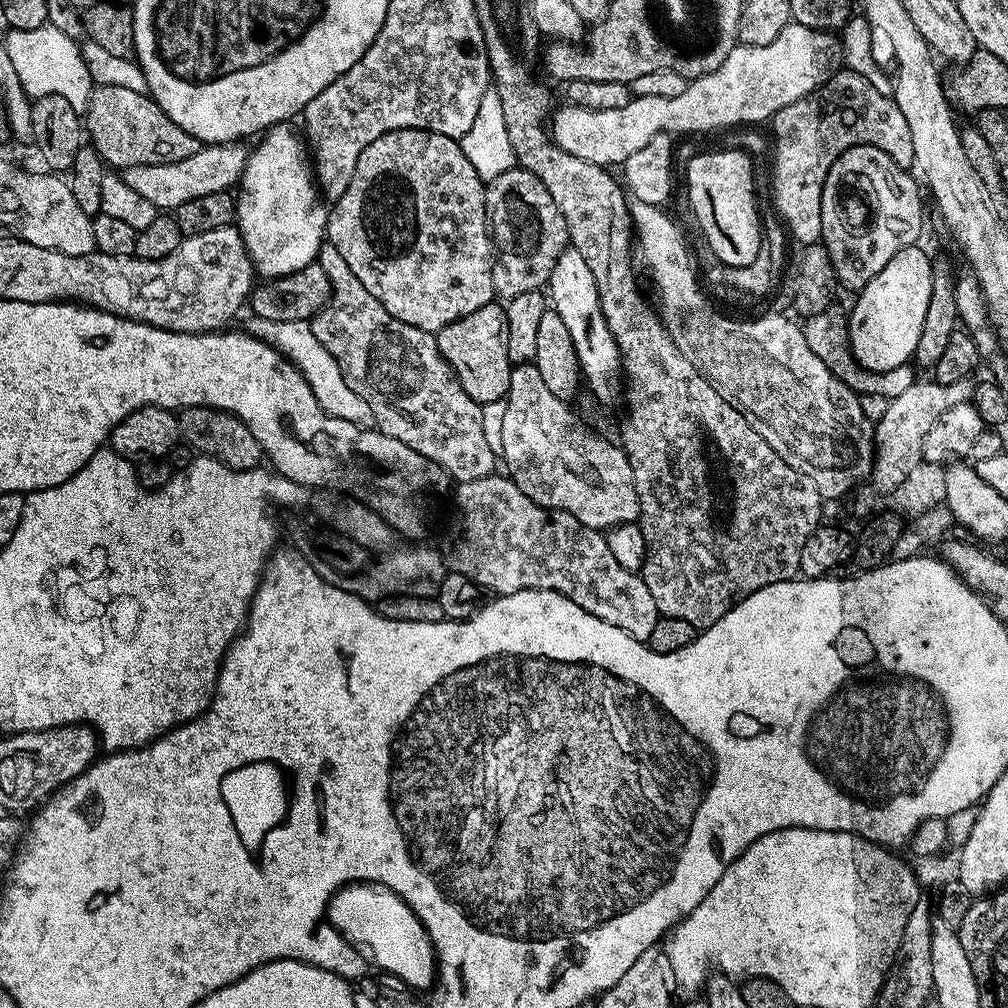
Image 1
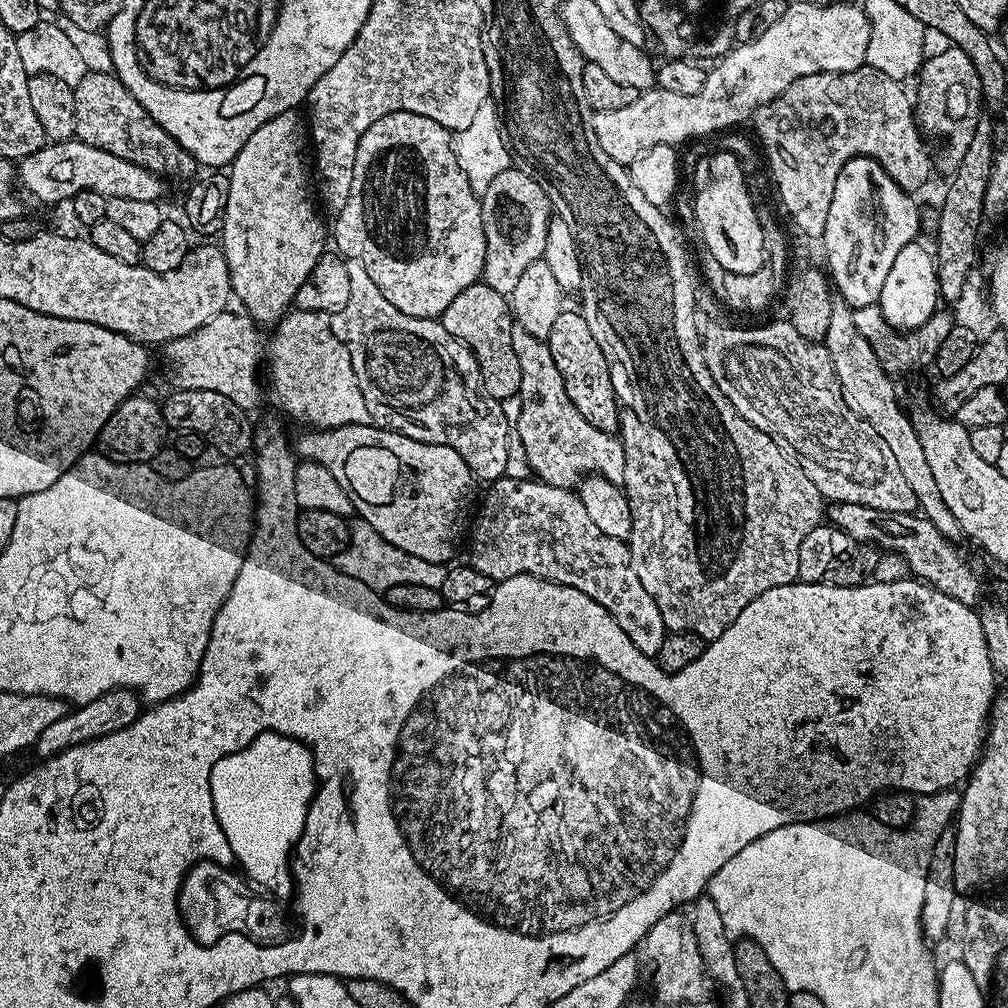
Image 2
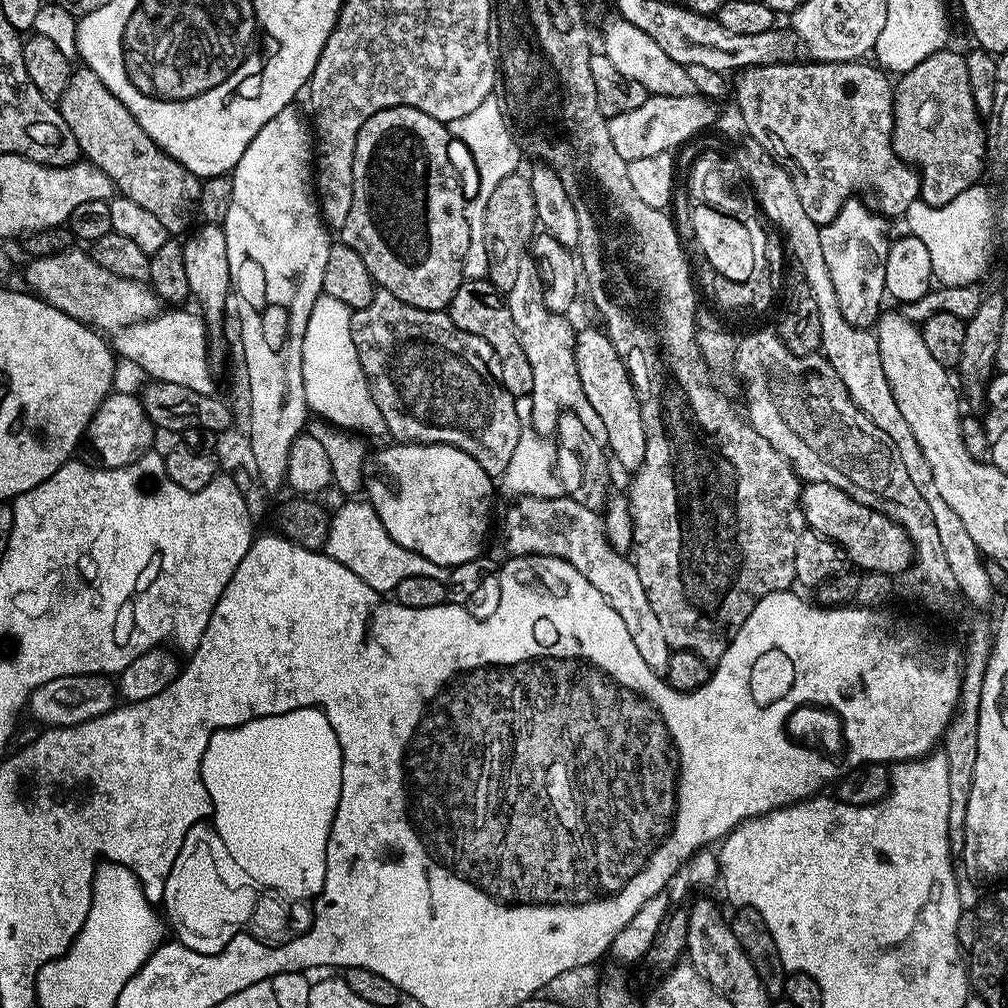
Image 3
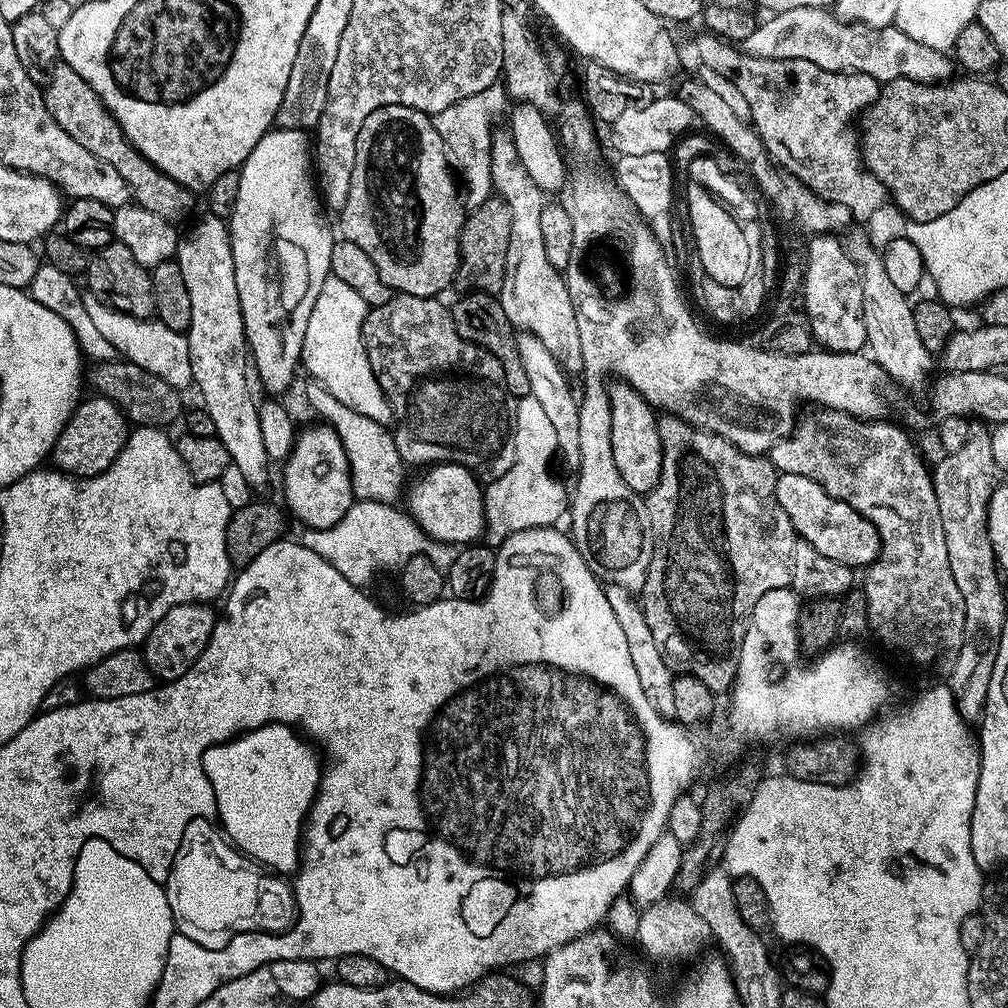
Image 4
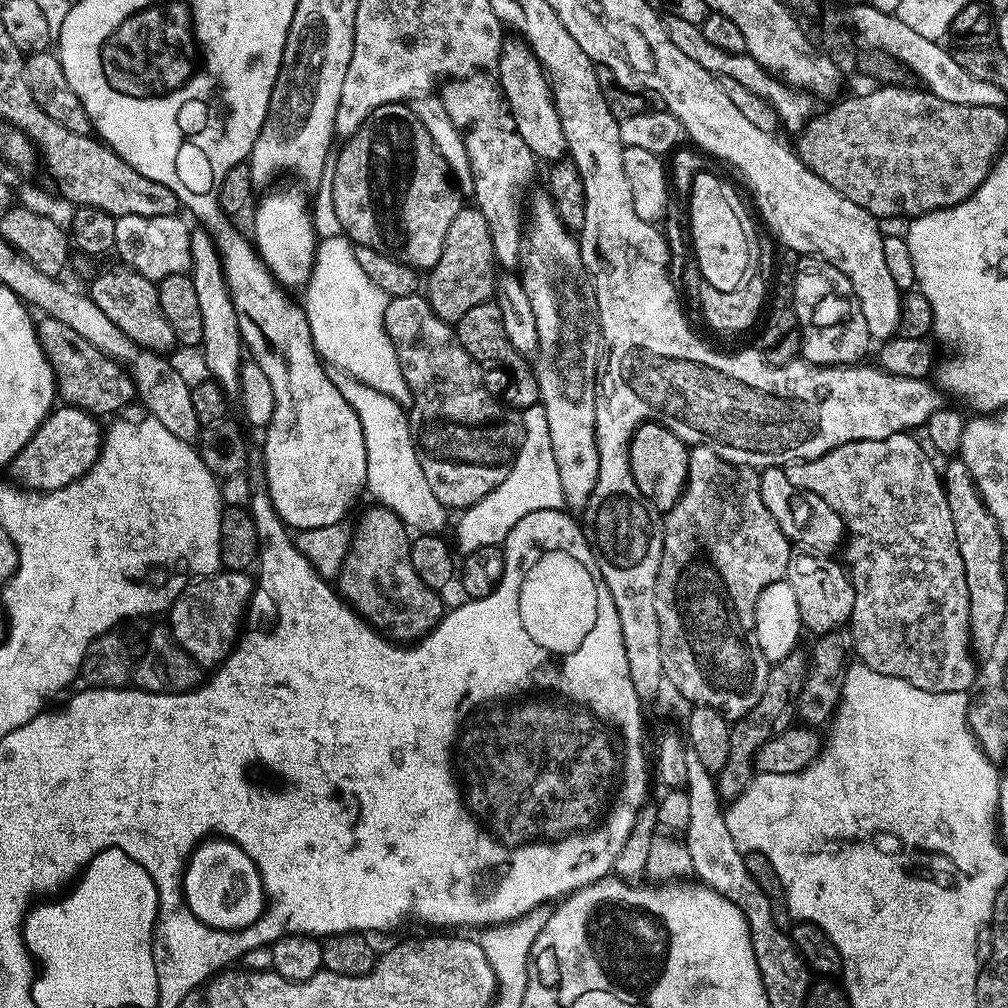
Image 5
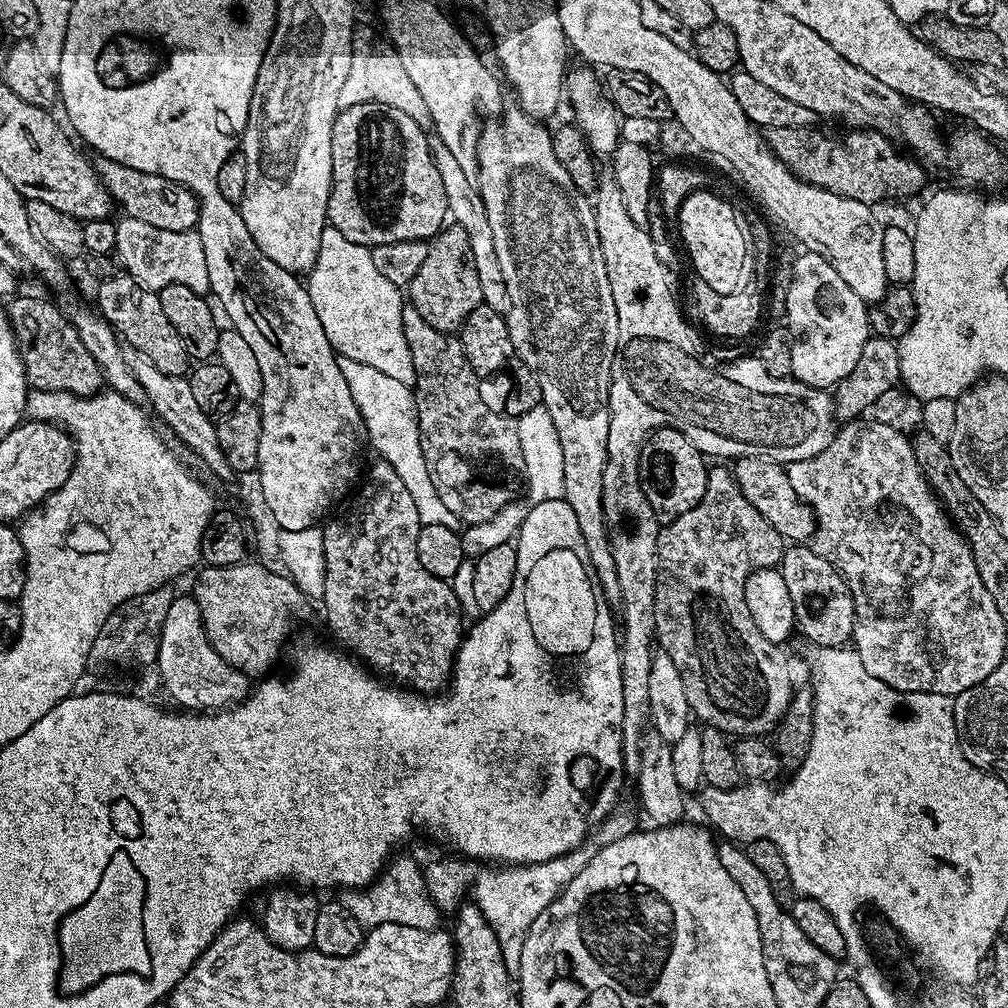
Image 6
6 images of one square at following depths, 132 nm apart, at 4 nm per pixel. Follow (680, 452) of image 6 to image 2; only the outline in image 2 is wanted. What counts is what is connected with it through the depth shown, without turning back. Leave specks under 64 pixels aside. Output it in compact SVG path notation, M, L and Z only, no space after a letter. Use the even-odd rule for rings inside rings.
M565 310L558 314L554 326L550 326L550 334L546 341L550 354L554 358L554 366L558 366L558 374L562 374L562 382L566 386L566 394L570 402L594 426L603 432L615 433L620 426L620 406L616 402L612 375L606 362L606 354L602 354L602 346L590 334L590 326L586 326L583 311Z

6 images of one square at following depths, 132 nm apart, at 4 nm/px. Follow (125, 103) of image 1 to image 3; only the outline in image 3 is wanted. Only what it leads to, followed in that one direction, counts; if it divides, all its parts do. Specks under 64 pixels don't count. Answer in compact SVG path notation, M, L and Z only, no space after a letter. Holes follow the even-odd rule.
M80 66L73 71L66 90L60 96L58 107L66 126L70 126L70 134L74 134L78 142L83 159L106 173L118 189L119 195L150 210L150 214L154 214L154 218L158 218L158 222L162 222L162 226L166 226L170 234L187 233L197 223L195 220L198 220L200 207L201 177L186 170L182 162L170 158L170 154L161 150L158 142L154 142L154 138L150 138L150 134L146 134L146 130L138 126L134 114L130 114L130 110L126 110L126 106L122 106L122 102L118 102L118 98L114 98L110 90L106 90L102 78L98 78L94 70Z

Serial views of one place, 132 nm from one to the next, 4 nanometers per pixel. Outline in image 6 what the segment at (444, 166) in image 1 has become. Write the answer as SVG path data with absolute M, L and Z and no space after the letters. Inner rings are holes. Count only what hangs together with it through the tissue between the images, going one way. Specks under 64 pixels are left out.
M365 101L364 104L350 106L349 109L340 109L336 113L334 130L332 131L332 189L328 199L328 224L337 228L346 238L350 238L350 242L358 242L365 246L393 244L394 242L406 242L407 240L427 241L429 238L435 237L445 227L446 221L449 219L449 213L442 178L439 176L438 167L435 166L435 158L432 156L433 145L428 144L426 132L409 115L378 102Z

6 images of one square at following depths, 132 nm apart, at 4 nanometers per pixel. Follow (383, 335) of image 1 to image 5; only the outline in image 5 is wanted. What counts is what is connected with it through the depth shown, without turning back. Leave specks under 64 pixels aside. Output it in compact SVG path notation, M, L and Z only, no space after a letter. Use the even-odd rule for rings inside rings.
M423 295L391 297L384 325L398 354L408 389L412 391L410 420L422 422L428 444L462 438L466 432L458 432L458 424L480 424L490 418L502 418L502 414L494 410L501 401L484 385L481 365L466 354L453 325L438 318ZM484 404L488 404L488 414L484 414Z

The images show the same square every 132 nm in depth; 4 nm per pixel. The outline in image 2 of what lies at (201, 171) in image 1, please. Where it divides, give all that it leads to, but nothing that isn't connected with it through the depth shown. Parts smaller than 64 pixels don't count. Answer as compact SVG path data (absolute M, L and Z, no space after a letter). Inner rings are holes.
M78 139L57 140L45 143L32 156L18 164L18 184L44 204L60 204L71 201L79 192L97 192L114 198L131 198L137 202L157 202L164 192L165 181L156 173L126 162L106 150L98 150Z

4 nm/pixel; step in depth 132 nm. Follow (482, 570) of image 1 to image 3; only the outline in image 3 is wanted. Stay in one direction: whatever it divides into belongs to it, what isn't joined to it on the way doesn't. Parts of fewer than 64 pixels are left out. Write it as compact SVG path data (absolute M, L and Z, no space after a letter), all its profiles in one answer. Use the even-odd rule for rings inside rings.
M565 494L554 498L521 496L509 504L512 505L504 512L504 544L509 553L512 556L557 556L570 562L570 566L574 566L574 570L578 570L578 574L614 606L634 642L634 650L642 654L642 662L646 662L650 670L663 674L670 655L666 634L662 634L662 626L658 626L658 614L654 614L654 606L650 606L650 598L646 598L635 563L610 546L604 537L601 517Z

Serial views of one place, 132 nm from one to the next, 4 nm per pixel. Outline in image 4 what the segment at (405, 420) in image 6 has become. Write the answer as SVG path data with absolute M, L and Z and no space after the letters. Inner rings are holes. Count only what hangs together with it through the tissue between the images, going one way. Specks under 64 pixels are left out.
M314 379L307 381L304 396L308 404L317 412L319 419L334 429L338 438L342 438L342 446L348 455L348 465L352 471L352 495L356 500L399 501L400 491L404 488L404 471L406 465L400 459L396 449L395 435L385 425L374 422L374 418L366 418L366 414L358 414L358 410L350 410L350 406L342 406L334 394L330 394Z

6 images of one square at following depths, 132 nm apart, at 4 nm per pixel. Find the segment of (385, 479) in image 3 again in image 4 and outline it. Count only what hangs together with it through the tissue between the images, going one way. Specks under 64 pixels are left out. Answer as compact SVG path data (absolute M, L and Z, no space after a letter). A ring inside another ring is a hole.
M434 464L421 482L420 488L424 496L412 496L406 503L406 511L419 524L420 529L432 540L440 540L443 544L467 546L477 543L485 535L484 527L484 488L481 481L468 468L461 464Z

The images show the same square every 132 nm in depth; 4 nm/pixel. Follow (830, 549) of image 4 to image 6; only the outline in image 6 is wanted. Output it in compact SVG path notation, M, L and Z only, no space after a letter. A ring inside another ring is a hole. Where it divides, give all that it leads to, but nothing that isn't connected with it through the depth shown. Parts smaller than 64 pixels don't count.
M739 457L734 464L733 476L746 500L778 530L778 534L784 537L785 541L808 542L813 539L816 516L808 503L796 493L794 486L790 486L787 471L779 461L772 461L767 457Z

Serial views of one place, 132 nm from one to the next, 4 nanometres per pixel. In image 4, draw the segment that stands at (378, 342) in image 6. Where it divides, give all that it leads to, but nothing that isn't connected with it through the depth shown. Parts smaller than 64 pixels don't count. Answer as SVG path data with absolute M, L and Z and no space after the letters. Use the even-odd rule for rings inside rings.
M329 275L328 280L322 282L322 290L318 290L318 302L314 302L314 310L310 310L310 322L306 322L302 364L305 369L308 367L307 375L334 394L342 406L350 406L350 410L358 410L358 414L366 414L366 418L388 426L394 420L392 407L364 349L362 326L369 307L362 294L346 286L342 278Z

